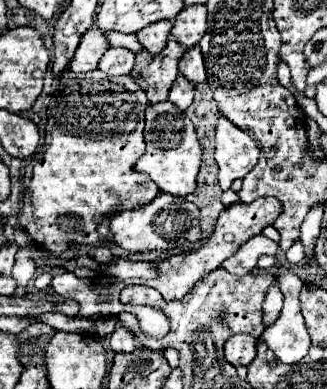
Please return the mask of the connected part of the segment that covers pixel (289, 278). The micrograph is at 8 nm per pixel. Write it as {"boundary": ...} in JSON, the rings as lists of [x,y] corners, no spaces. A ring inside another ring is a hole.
{"boundary":[[[287,269],[287,273],[279,275],[279,285],[285,295],[285,305],[279,319],[263,331],[261,339],[269,345],[279,361],[299,363],[299,359],[303,359],[309,351],[309,333],[303,323],[299,301],[303,281]]]}

